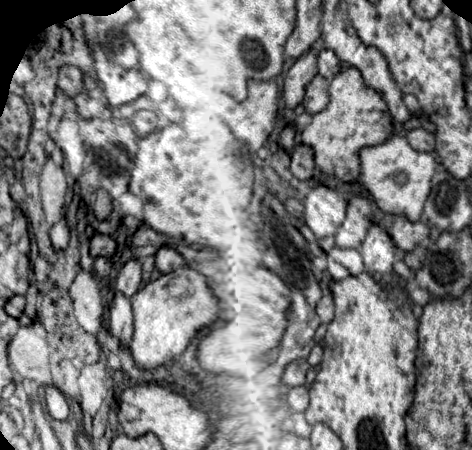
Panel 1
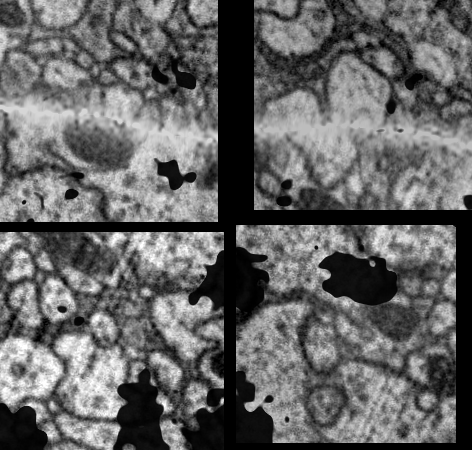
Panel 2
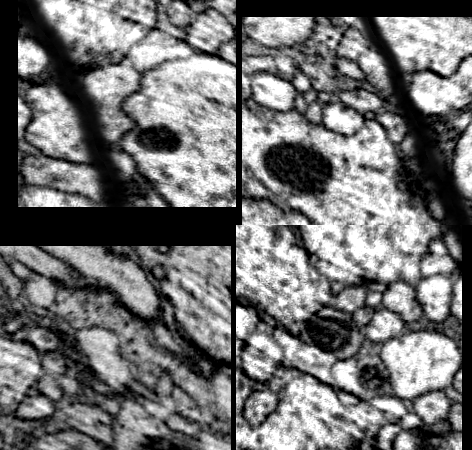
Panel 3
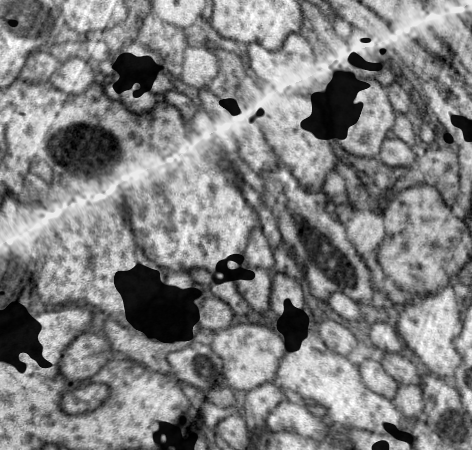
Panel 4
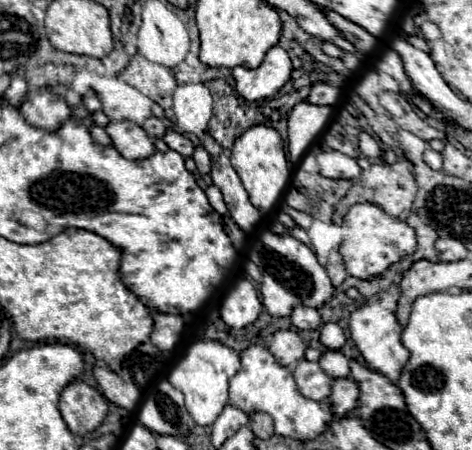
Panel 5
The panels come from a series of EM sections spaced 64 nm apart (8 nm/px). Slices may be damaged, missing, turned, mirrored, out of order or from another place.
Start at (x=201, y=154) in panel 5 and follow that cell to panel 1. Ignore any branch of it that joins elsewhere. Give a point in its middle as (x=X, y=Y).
(x=294, y=375)

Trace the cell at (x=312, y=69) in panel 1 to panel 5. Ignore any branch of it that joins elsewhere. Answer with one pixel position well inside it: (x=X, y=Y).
(x=335, y=364)

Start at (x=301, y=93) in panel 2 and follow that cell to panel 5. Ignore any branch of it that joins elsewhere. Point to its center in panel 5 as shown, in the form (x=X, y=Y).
(x=260, y=159)

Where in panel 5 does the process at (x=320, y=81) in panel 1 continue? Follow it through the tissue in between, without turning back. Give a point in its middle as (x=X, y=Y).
(x=310, y=379)

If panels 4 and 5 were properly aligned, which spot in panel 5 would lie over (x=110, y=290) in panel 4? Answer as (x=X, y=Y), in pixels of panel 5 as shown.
(x=88, y=330)

